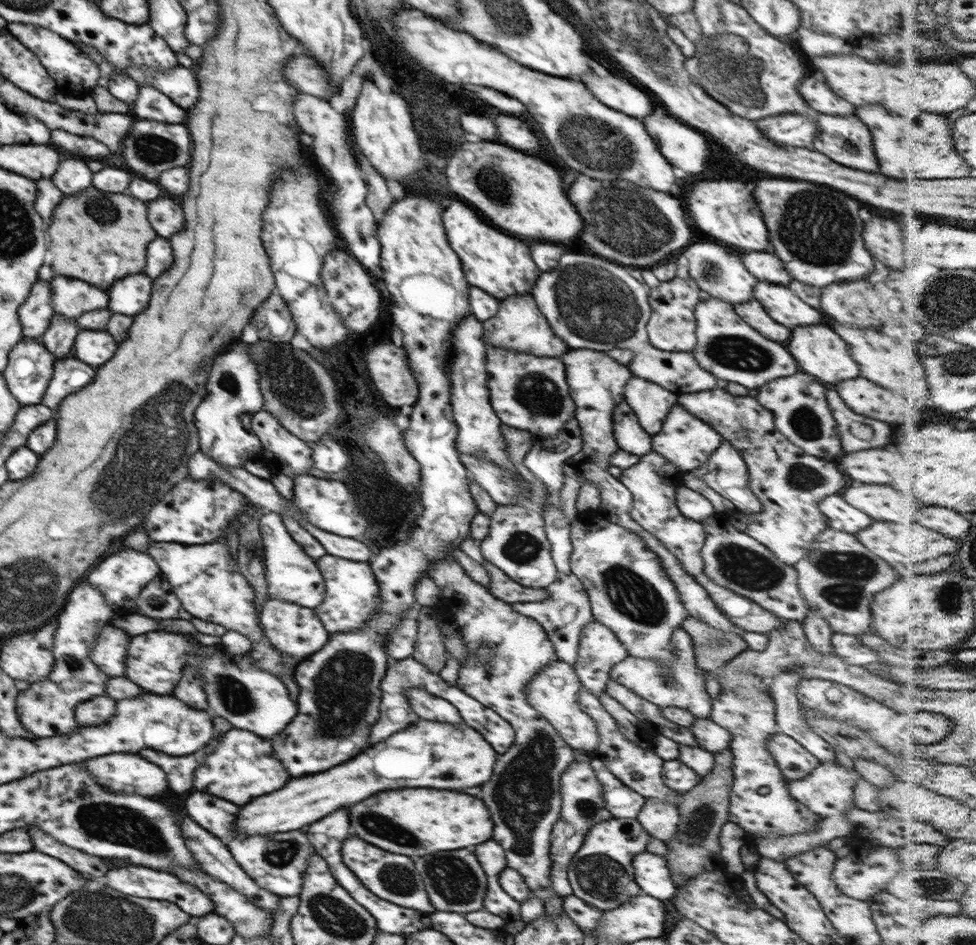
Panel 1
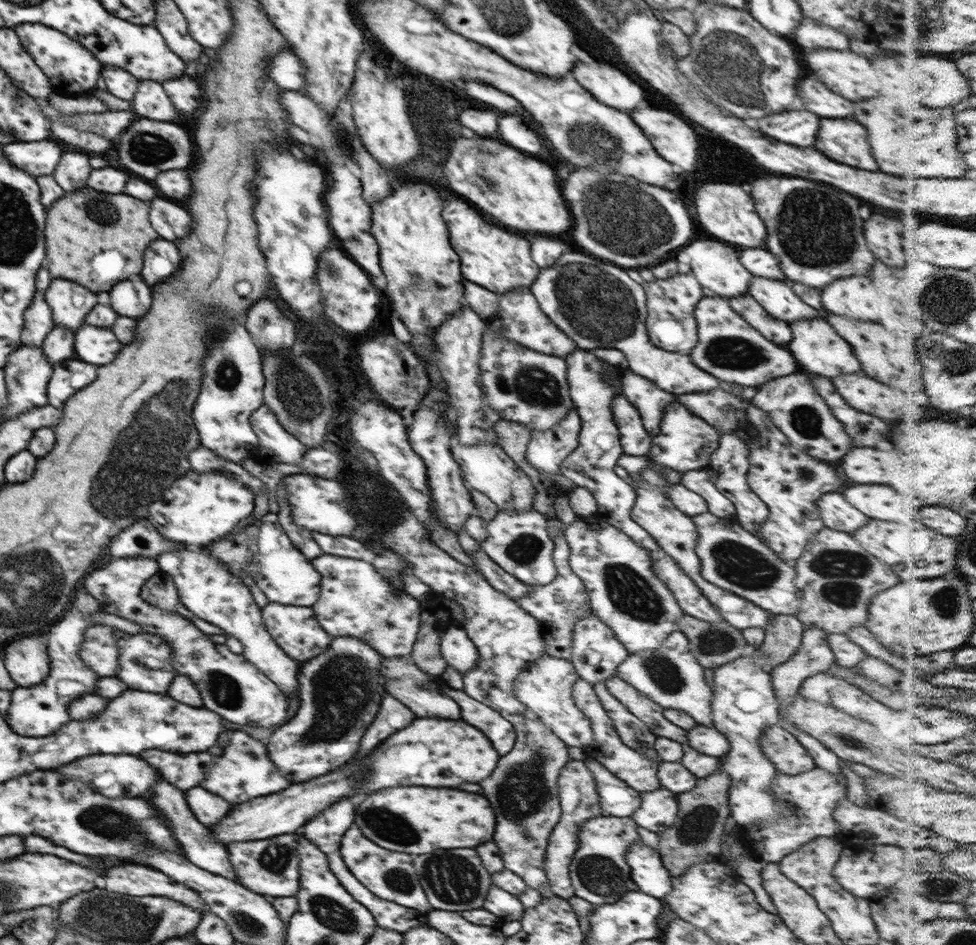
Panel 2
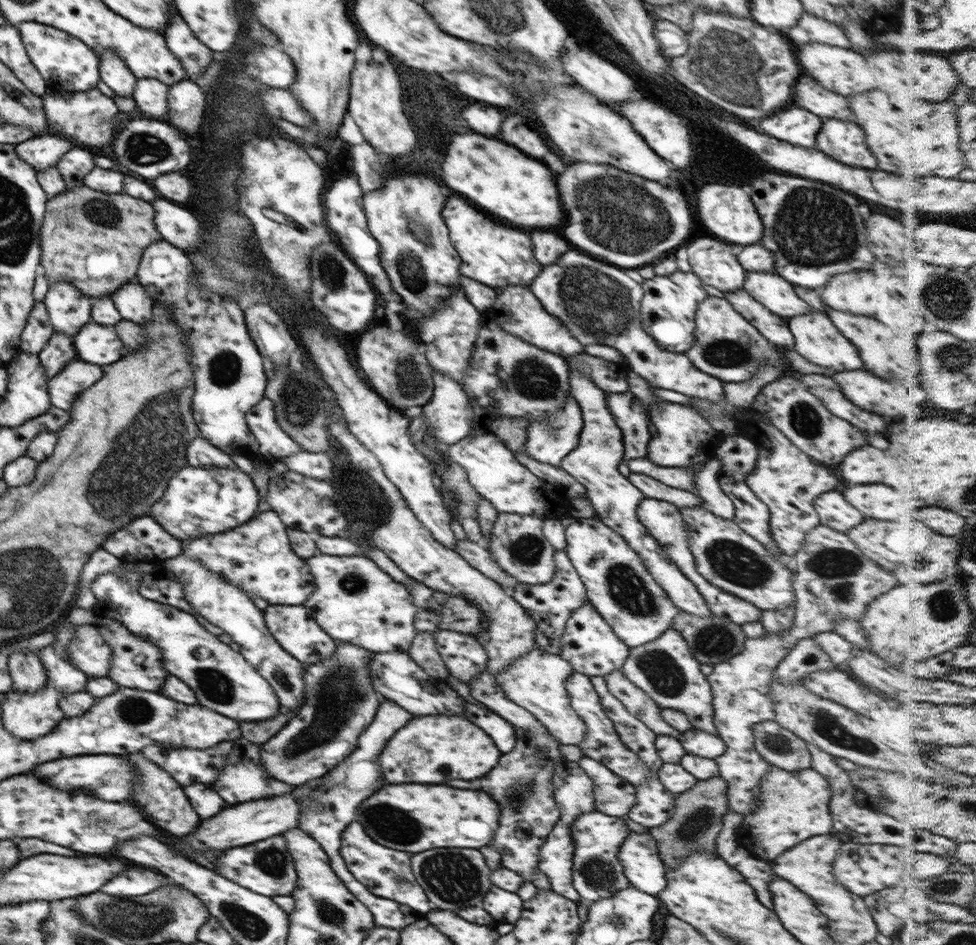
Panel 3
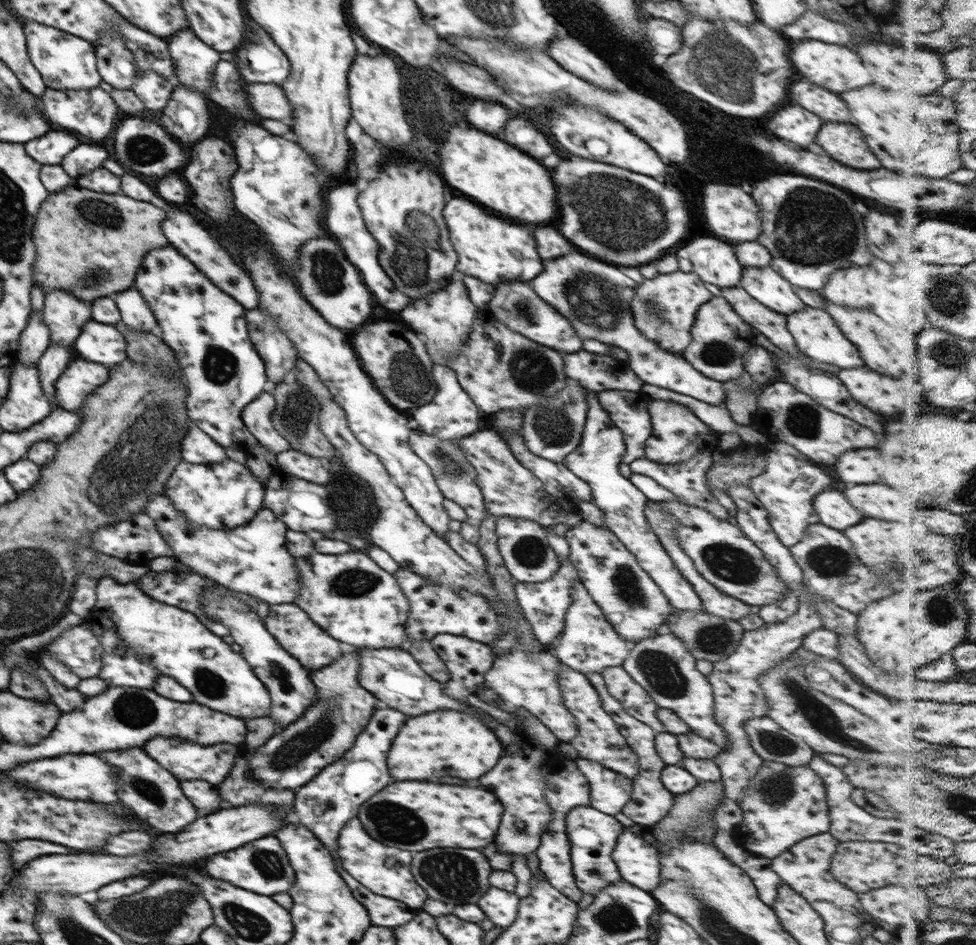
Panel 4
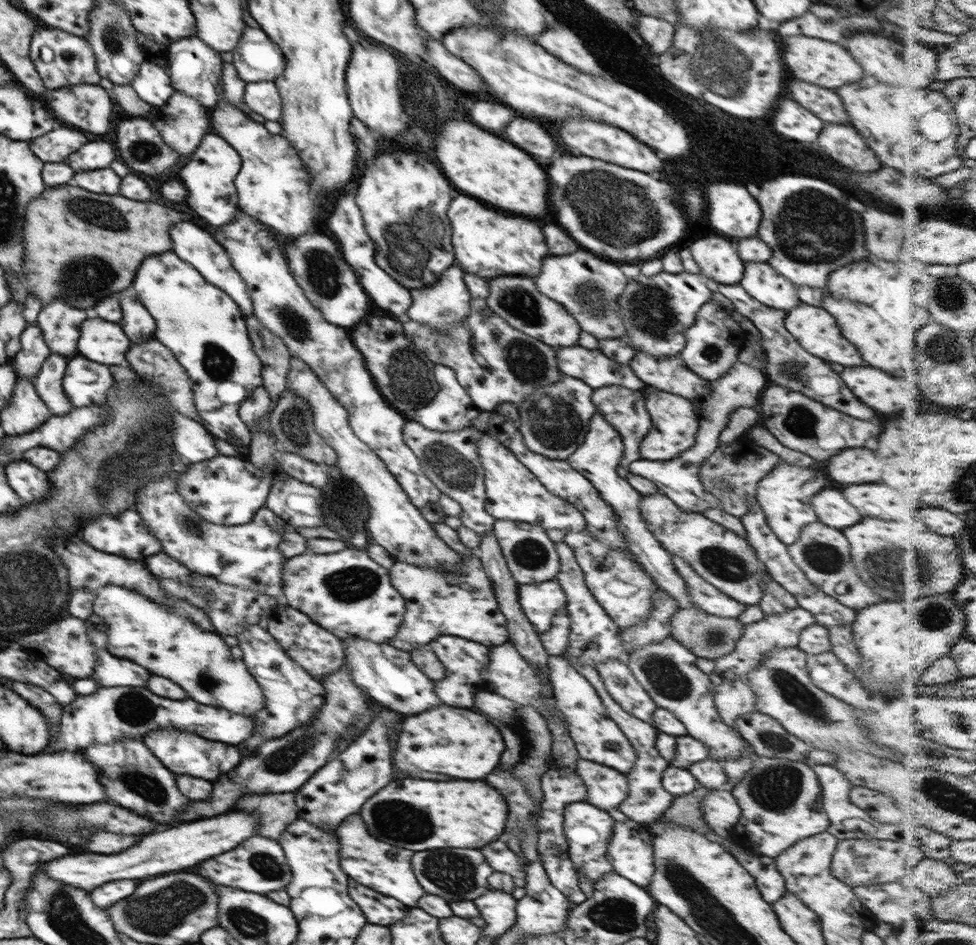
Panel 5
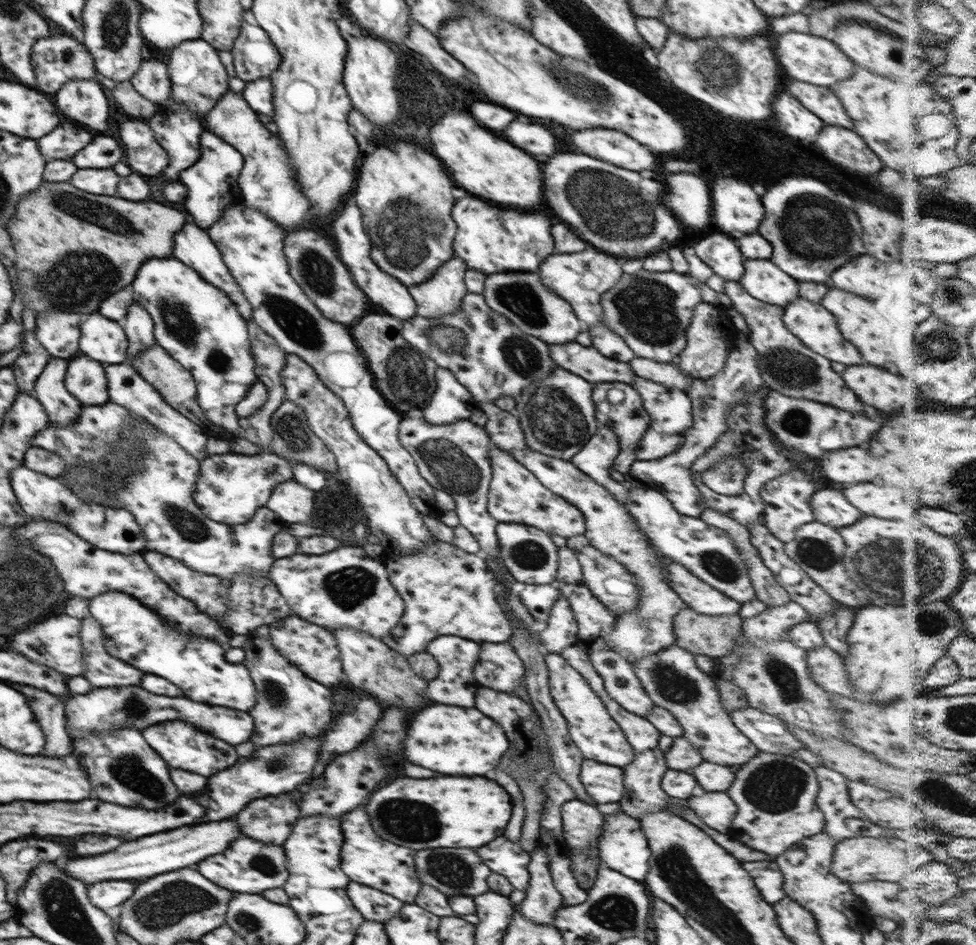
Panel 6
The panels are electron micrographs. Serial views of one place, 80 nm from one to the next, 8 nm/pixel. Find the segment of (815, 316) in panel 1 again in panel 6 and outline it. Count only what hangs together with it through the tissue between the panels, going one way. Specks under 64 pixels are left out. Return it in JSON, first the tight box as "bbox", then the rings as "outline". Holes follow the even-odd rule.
{"bbox":[739,260,798,306],"outline":[[[747,260],[746,272],[739,283],[750,296],[778,306],[786,306],[798,298],[798,282],[784,274],[776,264],[770,260]]]}

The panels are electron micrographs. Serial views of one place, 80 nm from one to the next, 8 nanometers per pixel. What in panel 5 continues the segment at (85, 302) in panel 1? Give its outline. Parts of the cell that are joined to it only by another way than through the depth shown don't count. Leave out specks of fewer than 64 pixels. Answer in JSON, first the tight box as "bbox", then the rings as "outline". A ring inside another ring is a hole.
{"bbox":[36,298,86,357],"outline":[[[57,298],[43,306],[36,323],[42,329],[44,343],[51,352],[73,357],[78,352],[78,340],[84,320],[86,320],[84,310],[81,308],[74,310],[72,306]]]}

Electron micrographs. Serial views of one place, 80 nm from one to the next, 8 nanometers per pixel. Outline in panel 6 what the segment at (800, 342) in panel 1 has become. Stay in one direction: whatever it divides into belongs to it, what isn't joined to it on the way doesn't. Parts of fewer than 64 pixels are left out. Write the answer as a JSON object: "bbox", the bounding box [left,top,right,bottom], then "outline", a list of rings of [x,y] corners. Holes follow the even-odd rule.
{"bbox":[784,298,866,366],"outline":[[[796,298],[796,302],[790,302],[786,308],[784,308],[784,324],[788,326],[788,330],[798,336],[810,350],[822,354],[824,358],[832,360],[832,362],[840,362],[840,364],[846,364],[846,366],[852,366],[852,364],[866,364],[860,356],[860,352],[848,342],[842,338],[838,326],[836,326],[836,318],[826,310],[822,308],[820,304],[812,304],[804,298]]]}

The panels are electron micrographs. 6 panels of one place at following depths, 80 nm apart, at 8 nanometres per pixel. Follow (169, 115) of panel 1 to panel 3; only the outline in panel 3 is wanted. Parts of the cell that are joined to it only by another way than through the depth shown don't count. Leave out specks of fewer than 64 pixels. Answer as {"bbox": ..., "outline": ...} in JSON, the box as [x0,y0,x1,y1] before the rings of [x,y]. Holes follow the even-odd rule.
{"bbox":[132,78,169,118],"outline":[[[139,78],[136,81],[132,97],[136,101],[137,108],[146,115],[154,118],[162,118],[168,114],[169,86],[156,80],[156,78]]]}

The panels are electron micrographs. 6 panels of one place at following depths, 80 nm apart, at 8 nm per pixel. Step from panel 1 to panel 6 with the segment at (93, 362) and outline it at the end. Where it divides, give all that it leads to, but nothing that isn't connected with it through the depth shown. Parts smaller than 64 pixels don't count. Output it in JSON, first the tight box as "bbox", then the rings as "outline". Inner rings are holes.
{"bbox":[79,313,129,365],"outline":[[[94,313],[86,322],[79,324],[79,330],[82,332],[82,336],[79,339],[81,355],[106,365],[125,362],[129,343],[120,324],[116,324],[116,322],[108,320],[108,318],[104,318],[104,316]]]}

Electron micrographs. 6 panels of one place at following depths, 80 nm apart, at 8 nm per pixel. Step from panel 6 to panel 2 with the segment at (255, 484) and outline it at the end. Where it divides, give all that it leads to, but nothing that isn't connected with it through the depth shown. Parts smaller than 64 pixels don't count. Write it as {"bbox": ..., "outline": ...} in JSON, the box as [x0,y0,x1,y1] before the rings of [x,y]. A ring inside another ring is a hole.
{"bbox":[147,469,255,547],"outline":[[[194,469],[178,478],[162,496],[162,500],[152,503],[147,519],[165,539],[194,544],[192,547],[219,541],[229,534],[240,522],[252,514],[255,507],[255,494],[244,483],[228,478],[219,471],[198,474]]]}

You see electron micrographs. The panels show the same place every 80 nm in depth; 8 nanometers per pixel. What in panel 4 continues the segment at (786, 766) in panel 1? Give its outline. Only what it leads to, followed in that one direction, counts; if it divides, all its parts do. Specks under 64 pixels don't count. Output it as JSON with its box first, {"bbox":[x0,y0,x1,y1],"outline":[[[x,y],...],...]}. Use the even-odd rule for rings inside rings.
{"bbox":[743,716,815,766],"outline":[[[767,716],[748,719],[743,727],[747,731],[753,750],[766,762],[806,766],[815,754],[806,742],[801,742]]]}

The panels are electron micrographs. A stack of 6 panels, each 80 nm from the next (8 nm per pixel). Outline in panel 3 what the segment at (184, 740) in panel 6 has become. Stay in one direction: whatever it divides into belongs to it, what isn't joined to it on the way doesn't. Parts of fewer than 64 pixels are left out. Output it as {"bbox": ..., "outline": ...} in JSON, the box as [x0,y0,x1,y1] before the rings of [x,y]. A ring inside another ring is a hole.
{"bbox":[142,742,232,786],"outline":[[[222,742],[222,746],[212,746],[208,750],[194,748],[174,748],[174,746],[148,746],[142,754],[156,762],[160,768],[168,770],[180,786],[188,786],[194,782],[214,782],[224,768],[228,754],[232,750],[232,742]]]}

